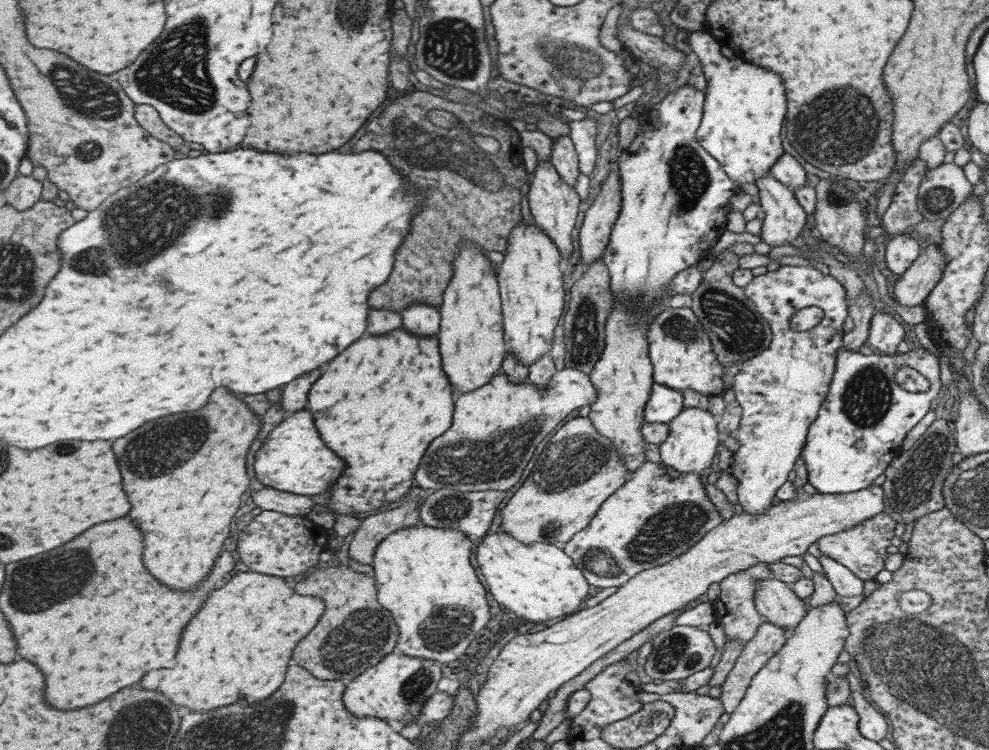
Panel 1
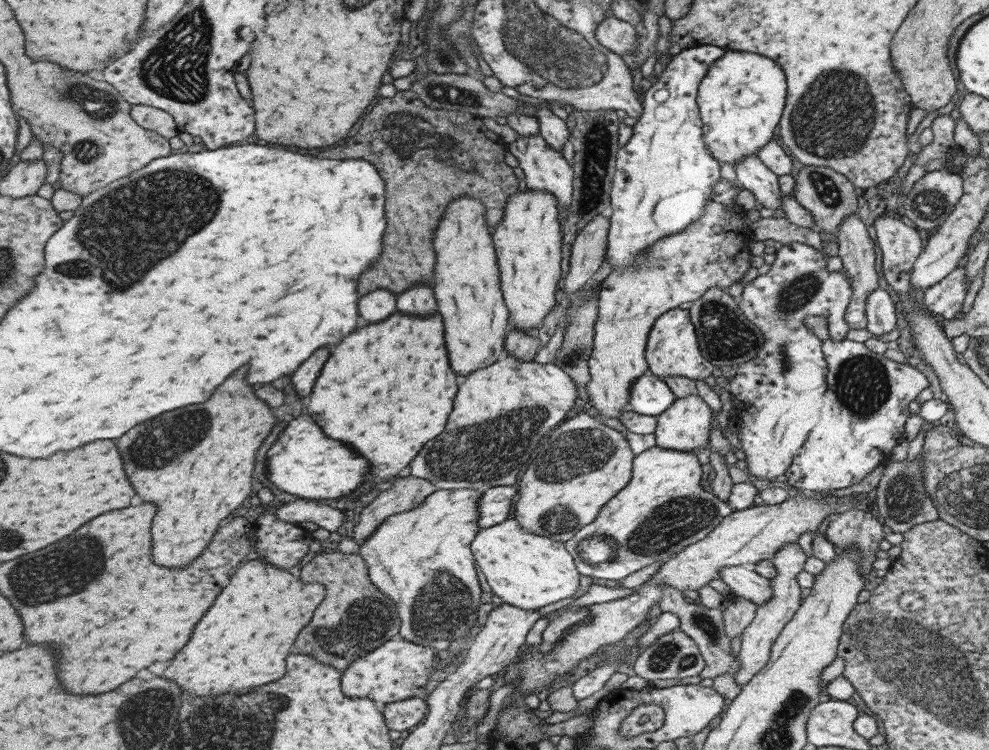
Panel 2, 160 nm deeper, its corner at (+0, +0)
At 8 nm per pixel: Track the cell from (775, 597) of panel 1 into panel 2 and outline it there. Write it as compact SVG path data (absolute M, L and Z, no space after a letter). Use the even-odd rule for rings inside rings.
M744 565L720 568L719 579L729 586L734 596L750 600L756 606L768 601L770 597L769 580L749 572Z

